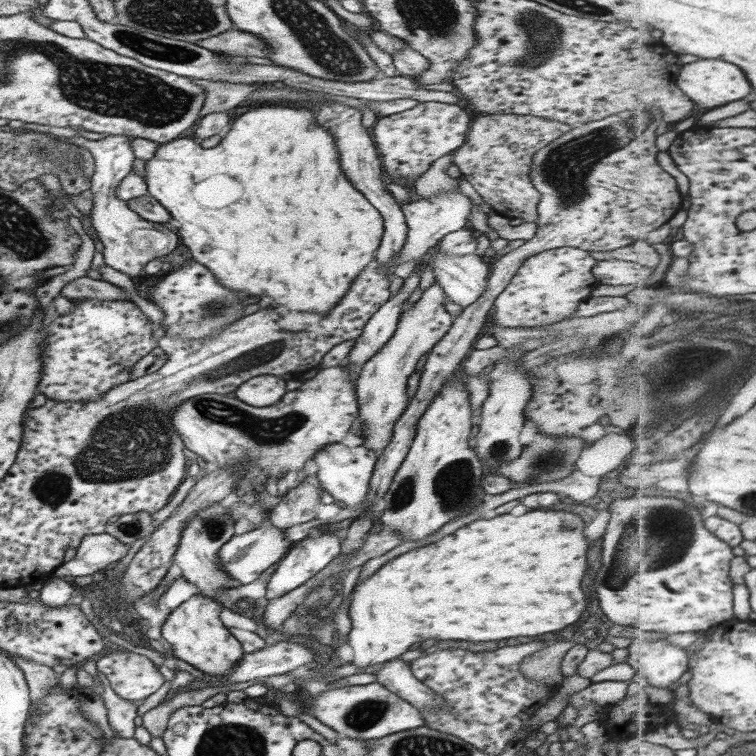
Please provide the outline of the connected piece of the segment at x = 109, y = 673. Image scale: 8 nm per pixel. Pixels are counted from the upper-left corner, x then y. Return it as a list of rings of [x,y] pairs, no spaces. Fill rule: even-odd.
[[[104,651],[95,665],[104,685],[123,700],[144,700],[164,683],[156,666],[139,654]]]

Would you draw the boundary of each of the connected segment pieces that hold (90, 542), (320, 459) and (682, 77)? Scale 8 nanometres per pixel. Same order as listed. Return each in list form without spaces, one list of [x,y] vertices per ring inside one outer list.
[[[104,532],[99,534],[87,534],[87,536],[83,536],[76,546],[73,558],[71,558],[70,561],[62,562],[57,568],[54,568],[52,575],[64,579],[72,579],[76,576],[85,576],[88,574],[93,575],[110,562],[119,561],[120,558],[123,558],[129,547],[130,545],[123,544]]]
[[[337,442],[322,446],[310,459],[315,464],[314,475],[320,488],[330,494],[335,501],[341,501],[343,507],[352,509],[366,499],[369,479],[376,461],[376,454],[372,450],[363,445],[349,447]]]
[[[697,59],[692,63],[686,64],[681,69],[678,77],[679,88],[689,98],[693,98],[697,106],[701,106],[701,108],[725,106],[729,102],[745,98],[753,90],[749,80],[747,80],[747,76],[743,74],[743,70],[739,66],[735,66],[731,62],[723,62],[723,60]]]

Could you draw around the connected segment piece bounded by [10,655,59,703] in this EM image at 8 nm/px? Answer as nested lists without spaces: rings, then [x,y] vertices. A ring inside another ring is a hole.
[[[11,655],[13,663],[22,671],[28,687],[30,703],[39,703],[47,691],[51,691],[58,684],[58,675],[47,666],[31,663],[17,655]]]

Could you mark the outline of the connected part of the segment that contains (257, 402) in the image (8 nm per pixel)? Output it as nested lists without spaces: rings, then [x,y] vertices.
[[[273,375],[248,378],[233,391],[237,400],[254,407],[271,406],[285,393],[285,381]]]

